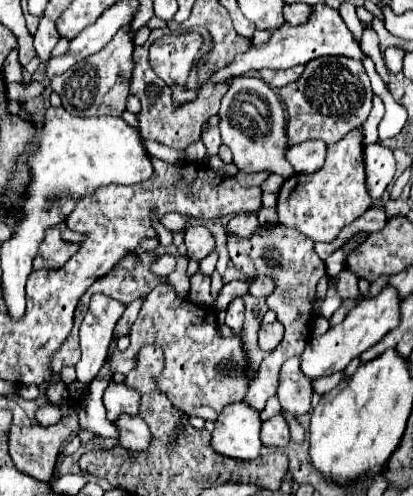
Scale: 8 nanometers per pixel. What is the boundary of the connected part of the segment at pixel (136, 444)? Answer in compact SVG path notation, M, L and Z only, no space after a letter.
M118 419L116 429L120 431L120 445L134 449L134 451L148 451L148 445L152 441L152 433L148 429L148 425L140 419Z

